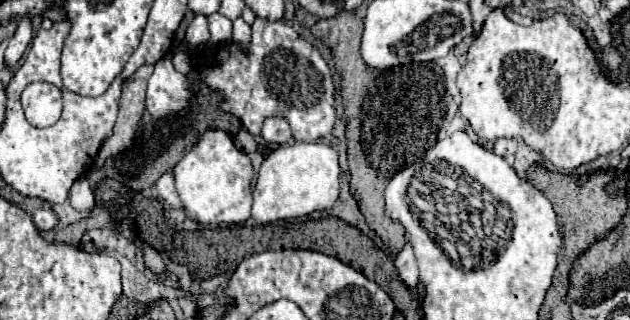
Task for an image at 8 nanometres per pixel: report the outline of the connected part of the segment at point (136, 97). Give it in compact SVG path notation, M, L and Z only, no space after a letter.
M142 65L124 85L120 97L120 113L114 127L114 135L102 143L95 159L95 164L102 167L109 157L120 155L126 147L134 141L136 125L144 111L144 97L146 97L146 83L152 73L152 65Z

